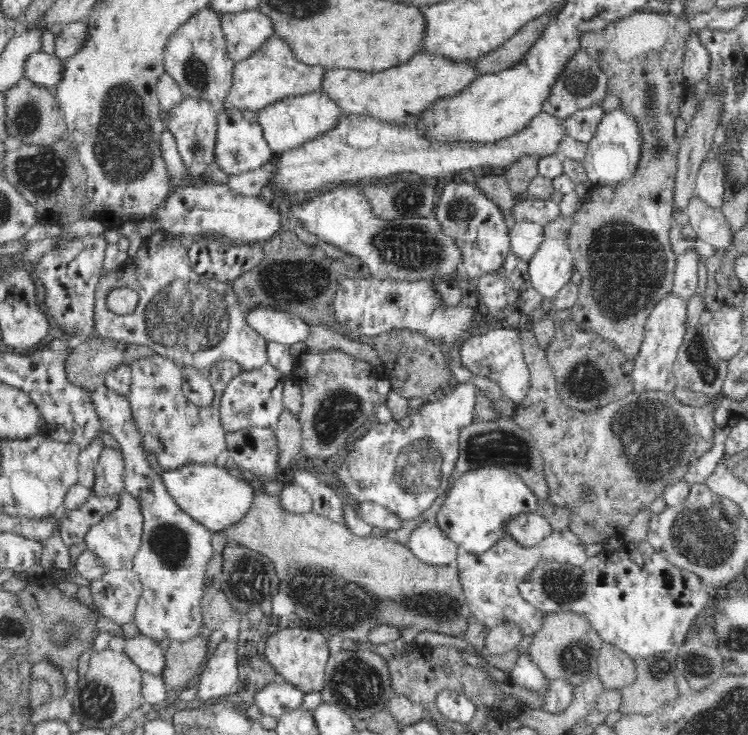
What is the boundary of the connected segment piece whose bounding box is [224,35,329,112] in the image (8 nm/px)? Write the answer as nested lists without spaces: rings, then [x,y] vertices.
[[[275,35],[262,47],[257,48],[248,59],[236,63],[234,86],[224,106],[258,112],[262,107],[287,97],[324,91],[328,71],[322,66],[312,66],[300,61],[288,40]]]

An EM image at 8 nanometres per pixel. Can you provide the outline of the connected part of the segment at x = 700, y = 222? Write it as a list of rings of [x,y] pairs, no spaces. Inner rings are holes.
[[[697,196],[692,198],[686,215],[689,217],[690,224],[693,225],[698,238],[708,244],[722,249],[732,241],[731,228],[723,213],[704,205]]]

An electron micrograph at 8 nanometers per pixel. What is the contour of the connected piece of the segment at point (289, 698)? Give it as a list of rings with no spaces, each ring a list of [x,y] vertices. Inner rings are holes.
[[[281,679],[279,682],[260,689],[256,694],[256,700],[264,712],[272,712],[277,719],[288,711],[302,706],[304,695],[305,692],[301,688]],[[274,700],[277,701],[276,706],[272,704]]]

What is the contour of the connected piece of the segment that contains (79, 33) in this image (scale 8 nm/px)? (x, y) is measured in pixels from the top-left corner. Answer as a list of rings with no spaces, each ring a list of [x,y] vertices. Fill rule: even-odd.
[[[88,20],[77,21],[64,25],[62,34],[56,36],[56,53],[61,60],[68,60],[77,56],[80,50],[84,50],[93,38],[93,26]]]

